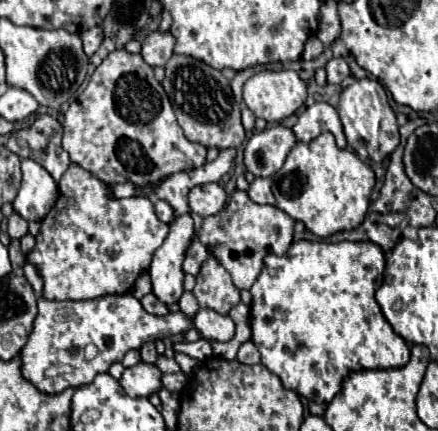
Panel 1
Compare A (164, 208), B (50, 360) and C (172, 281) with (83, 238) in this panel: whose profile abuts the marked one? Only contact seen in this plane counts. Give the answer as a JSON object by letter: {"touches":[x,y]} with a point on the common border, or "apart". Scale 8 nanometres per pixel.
{"A":{"touches":[157,214]},"B":{"touches":[85,298]},"C":{"touches":[158,247]}}

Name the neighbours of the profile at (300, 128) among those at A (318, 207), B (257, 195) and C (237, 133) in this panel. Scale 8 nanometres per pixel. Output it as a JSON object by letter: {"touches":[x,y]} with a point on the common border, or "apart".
{"A":{"touches":[320,134]},"B":"apart","C":"apart"}

